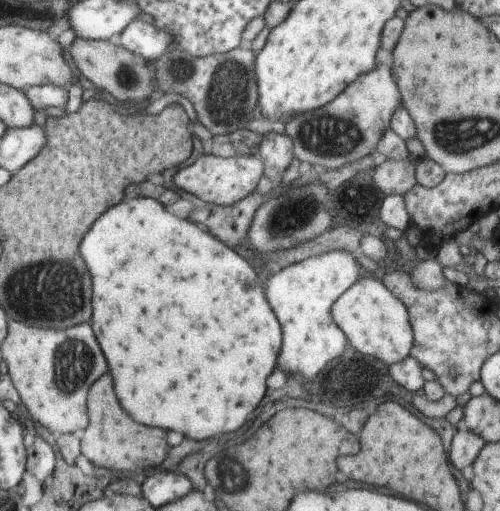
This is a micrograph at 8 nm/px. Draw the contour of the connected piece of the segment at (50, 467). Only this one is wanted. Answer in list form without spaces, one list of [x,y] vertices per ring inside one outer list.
[[[40,436],[33,437],[27,445],[26,471],[30,472],[34,478],[38,478],[40,482],[49,481],[53,477],[56,466],[56,454],[52,446]]]

